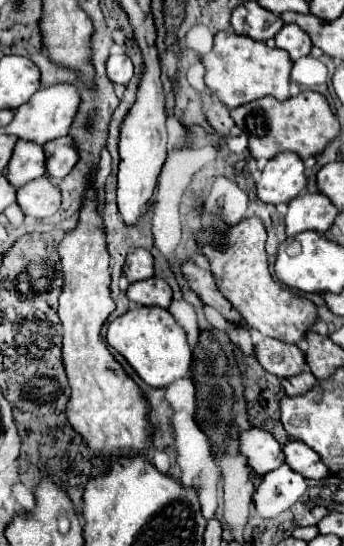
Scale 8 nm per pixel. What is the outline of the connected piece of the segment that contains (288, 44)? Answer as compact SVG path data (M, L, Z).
M284 25L282 31L276 35L276 45L278 45L278 49L288 51L292 61L306 57L312 49L310 37L298 25Z

